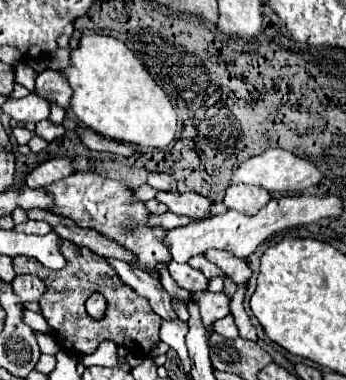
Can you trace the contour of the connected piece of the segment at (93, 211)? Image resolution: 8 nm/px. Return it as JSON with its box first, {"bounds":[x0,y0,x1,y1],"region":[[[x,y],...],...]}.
{"bounds":[43,171,171,273],"region":[[[77,171],[43,189],[47,195],[53,197],[53,209],[49,209],[51,213],[73,219],[79,227],[93,229],[105,235],[107,239],[121,243],[121,247],[137,255],[137,263],[133,267],[137,269],[153,267],[153,271],[159,273],[161,271],[159,265],[169,265],[171,255],[169,255],[169,249],[165,247],[167,229],[149,225],[151,211],[145,207],[143,201],[139,201],[133,195],[133,191],[125,183],[115,179],[105,179],[91,171]]]}

